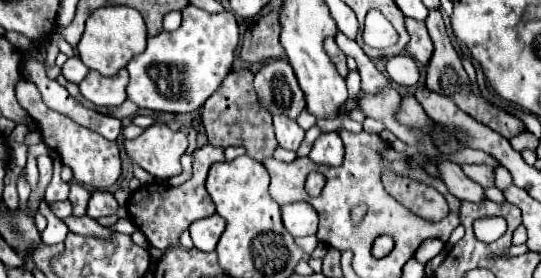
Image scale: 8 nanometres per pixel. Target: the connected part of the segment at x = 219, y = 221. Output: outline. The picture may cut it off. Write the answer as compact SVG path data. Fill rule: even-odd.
M219 214L201 218L199 222L193 222L189 226L189 232L191 232L195 248L199 248L203 252L215 250L215 246L219 242L219 236L223 234L223 230L225 230L225 222L223 222L223 218Z

